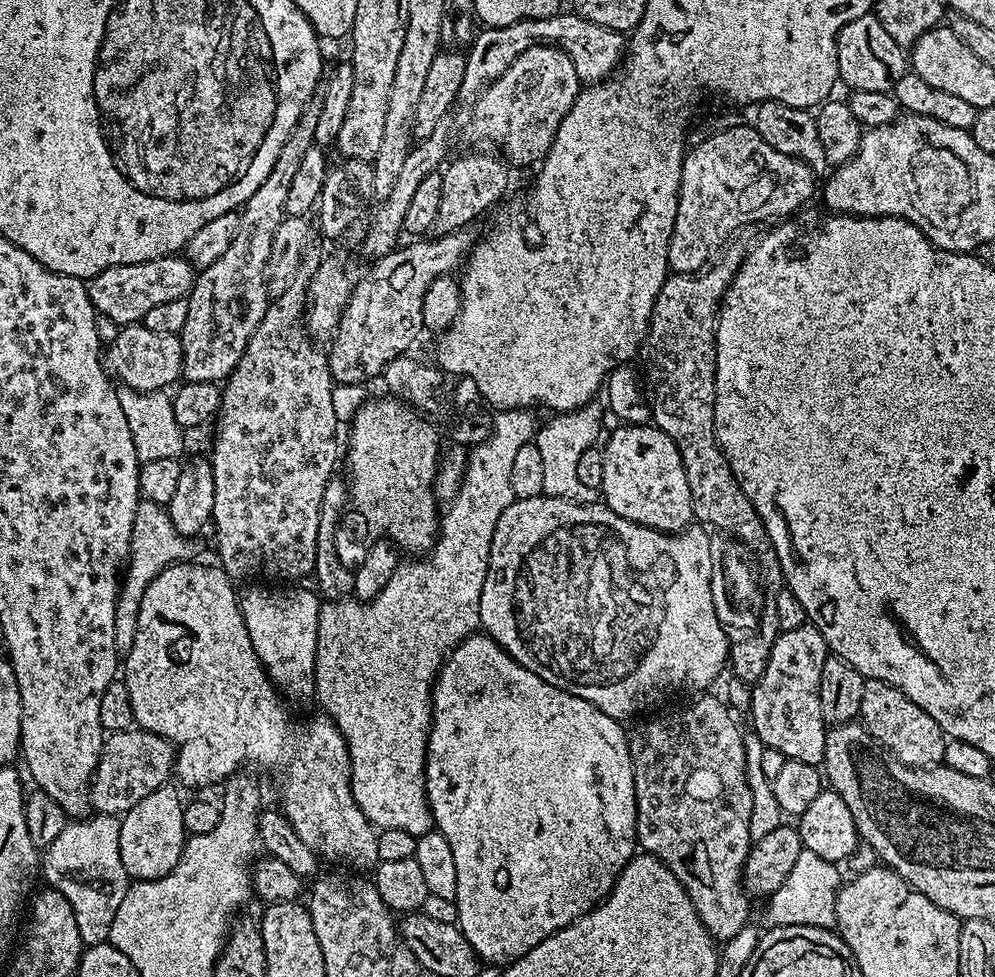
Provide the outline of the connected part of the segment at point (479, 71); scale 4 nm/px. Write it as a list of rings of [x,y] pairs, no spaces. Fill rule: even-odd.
[[[572,10],[561,11],[555,16],[548,16],[545,20],[519,20],[510,26],[484,28],[475,33],[467,49],[466,75],[462,78],[462,86],[456,95],[456,104],[464,107],[464,110],[471,109],[477,97],[507,71],[519,55],[532,45],[543,45],[545,42],[555,45],[567,54],[570,62],[576,67],[576,77],[584,86],[609,79],[617,71],[626,51],[625,33],[616,32],[606,26],[598,26],[598,22],[590,22],[577,16]]]

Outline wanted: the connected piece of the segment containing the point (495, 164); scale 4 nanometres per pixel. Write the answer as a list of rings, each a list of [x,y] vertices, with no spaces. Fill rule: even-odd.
[[[468,152],[465,156],[458,156],[442,172],[442,199],[438,201],[438,218],[432,227],[436,236],[467,229],[472,226],[468,224],[474,223],[487,208],[495,209],[505,199],[509,165],[499,155],[496,157],[488,152]]]

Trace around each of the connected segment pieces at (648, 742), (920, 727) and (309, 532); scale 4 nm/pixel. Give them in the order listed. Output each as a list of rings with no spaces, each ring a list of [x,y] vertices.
[[[700,694],[693,704],[685,706],[681,712],[672,712],[669,716],[660,716],[649,724],[644,724],[635,733],[631,733],[628,745],[632,751],[632,765],[634,766],[634,794],[636,795],[636,843],[645,853],[651,854],[657,860],[661,860],[678,878],[678,882],[686,890],[698,918],[706,926],[713,940],[723,942],[734,938],[738,930],[742,930],[750,922],[748,916],[748,903],[750,897],[744,891],[744,863],[748,852],[753,846],[752,835],[750,834],[750,810],[752,809],[752,795],[748,785],[746,774],[746,752],[744,750],[744,732],[736,725],[732,712],[716,696],[712,694]]]
[[[865,680],[859,719],[876,743],[888,749],[903,764],[909,764],[911,768],[931,768],[943,761],[944,731],[926,710],[922,710],[922,706],[914,706],[902,690],[881,680]]]
[[[309,243],[290,286],[269,303],[242,358],[221,389],[218,432],[210,453],[215,484],[211,523],[216,530],[219,565],[236,582],[248,578],[298,582],[313,573],[322,493],[337,471],[334,381],[327,355],[312,346],[304,323],[309,282],[323,257],[316,243]]]

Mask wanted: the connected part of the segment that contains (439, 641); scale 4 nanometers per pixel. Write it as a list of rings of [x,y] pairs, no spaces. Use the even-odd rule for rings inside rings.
[[[519,408],[500,410],[495,413],[492,422],[492,433],[484,444],[478,444],[471,449],[472,457],[468,460],[468,469],[464,472],[464,485],[460,493],[452,500],[448,513],[443,513],[440,521],[440,531],[436,547],[423,558],[412,558],[409,564],[397,563],[392,571],[390,582],[377,596],[367,602],[361,602],[355,598],[343,598],[335,602],[328,602],[320,609],[320,621],[318,622],[318,644],[316,650],[316,691],[314,700],[321,704],[323,715],[328,716],[336,723],[336,729],[344,736],[344,741],[350,754],[350,782],[354,802],[358,802],[358,810],[366,814],[366,818],[377,829],[389,828],[390,830],[406,830],[406,834],[418,837],[433,831],[432,811],[428,805],[428,795],[424,785],[424,763],[428,753],[428,731],[432,728],[432,686],[436,683],[436,675],[440,667],[444,665],[449,652],[461,644],[466,637],[473,635],[481,627],[480,622],[480,599],[482,598],[482,582],[486,582],[486,570],[490,558],[490,546],[494,538],[494,530],[498,526],[498,518],[516,499],[514,490],[510,490],[510,469],[514,463],[514,457],[518,454],[521,446],[533,443],[538,431],[538,420],[532,417],[533,413]]]

